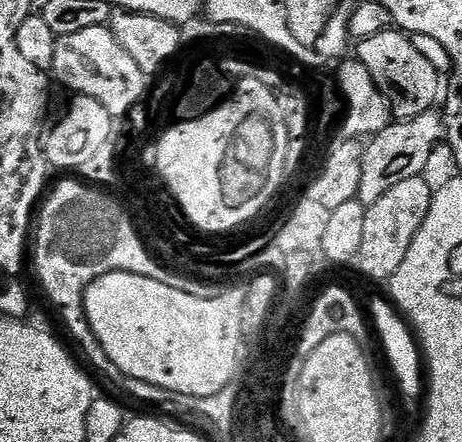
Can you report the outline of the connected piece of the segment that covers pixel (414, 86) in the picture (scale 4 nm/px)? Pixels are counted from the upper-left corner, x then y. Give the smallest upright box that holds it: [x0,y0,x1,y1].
[356,30,442,121]

